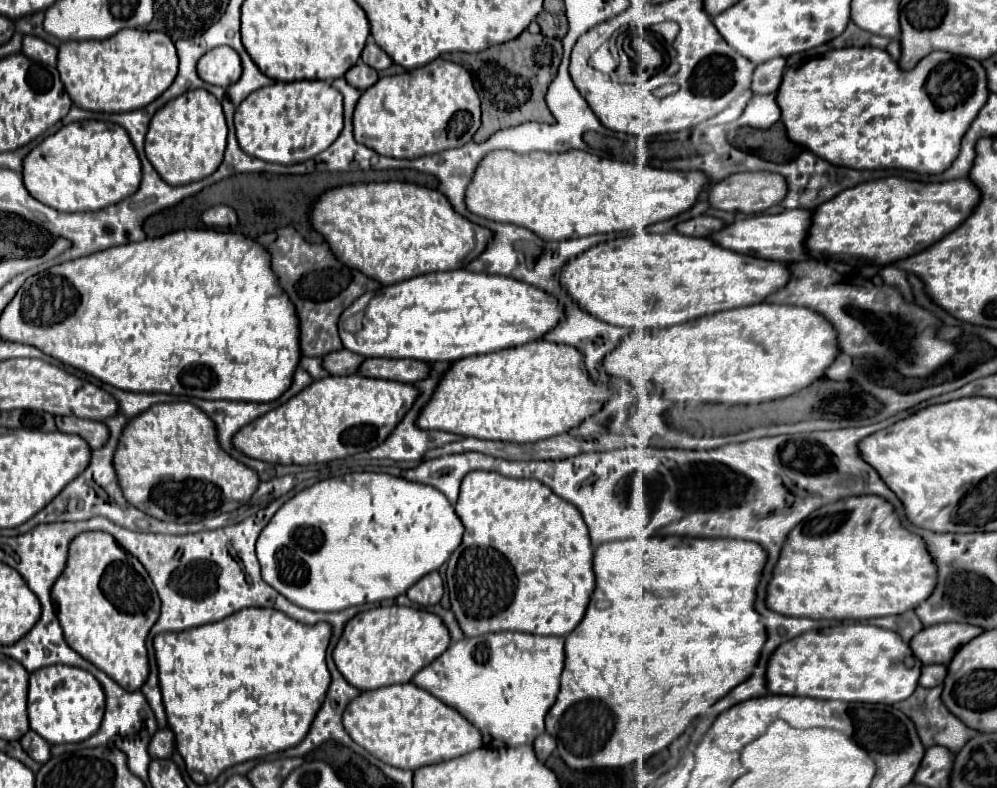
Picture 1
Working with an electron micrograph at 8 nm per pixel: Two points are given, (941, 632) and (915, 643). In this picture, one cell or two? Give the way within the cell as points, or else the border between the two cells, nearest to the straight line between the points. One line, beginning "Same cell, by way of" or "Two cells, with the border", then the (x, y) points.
Same cell, by way of (928, 633)

